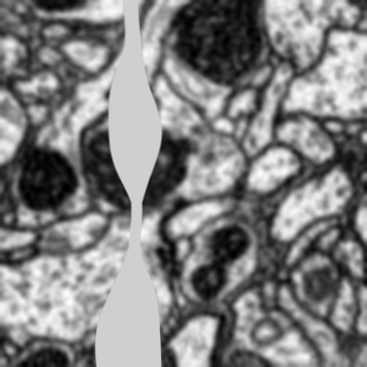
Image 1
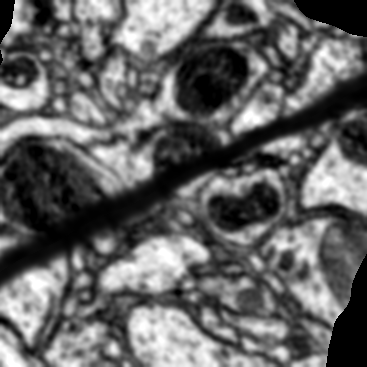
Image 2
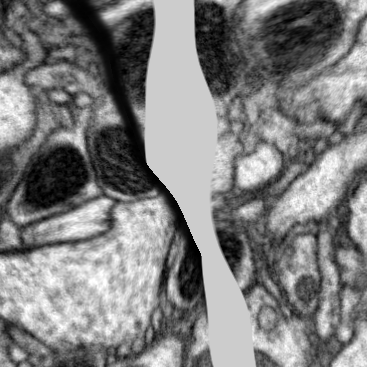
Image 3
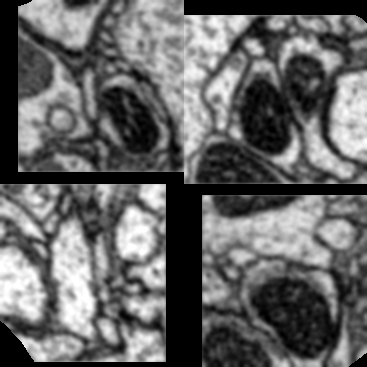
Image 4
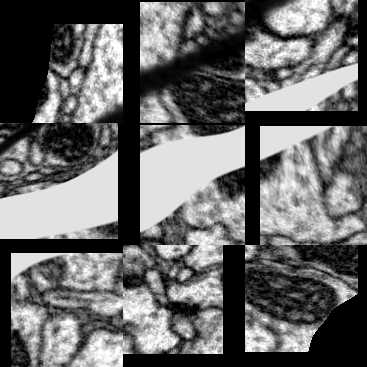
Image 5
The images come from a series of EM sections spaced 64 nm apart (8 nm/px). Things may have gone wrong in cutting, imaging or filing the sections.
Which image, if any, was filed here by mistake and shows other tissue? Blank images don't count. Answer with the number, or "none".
none

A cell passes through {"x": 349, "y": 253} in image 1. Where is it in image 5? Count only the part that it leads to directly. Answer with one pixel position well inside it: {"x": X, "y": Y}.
{"x": 62, "y": 335}

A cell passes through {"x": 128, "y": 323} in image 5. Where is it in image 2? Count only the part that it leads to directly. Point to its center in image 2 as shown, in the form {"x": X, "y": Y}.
{"x": 153, "y": 267}

